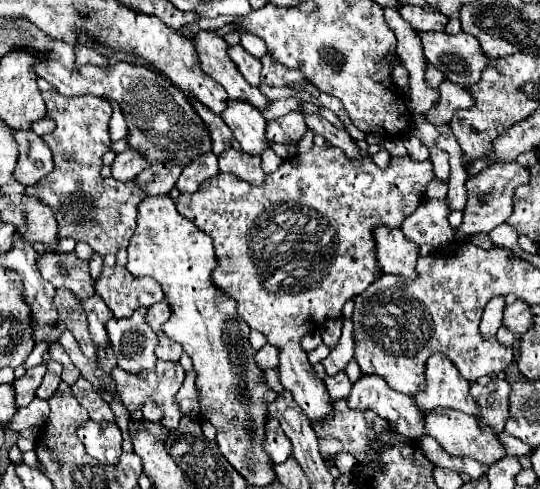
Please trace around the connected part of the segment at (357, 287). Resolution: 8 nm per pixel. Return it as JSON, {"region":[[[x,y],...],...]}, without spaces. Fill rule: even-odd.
{"region":[[[314,145],[312,151],[304,153],[304,155],[298,155],[294,159],[286,159],[274,173],[270,173],[266,179],[264,179],[264,185],[256,187],[256,185],[248,185],[246,181],[238,179],[238,177],[232,177],[232,175],[226,175],[226,173],[218,173],[216,179],[208,179],[196,193],[188,195],[180,195],[178,197],[178,213],[188,217],[192,223],[196,223],[198,229],[202,229],[204,233],[208,233],[214,241],[214,251],[216,251],[216,257],[218,257],[218,267],[216,267],[216,277],[214,277],[214,283],[226,293],[230,295],[236,303],[238,303],[238,313],[244,317],[244,321],[260,331],[270,345],[274,347],[280,347],[280,381],[282,381],[282,387],[288,389],[294,397],[294,401],[302,407],[302,411],[306,413],[308,421],[314,425],[322,419],[328,417],[328,413],[332,411],[332,405],[330,405],[330,397],[328,397],[328,391],[326,391],[326,385],[322,379],[318,379],[318,375],[314,373],[308,357],[306,357],[306,351],[300,347],[300,339],[316,329],[318,325],[322,325],[324,321],[328,319],[336,319],[336,317],[342,317],[342,307],[348,299],[356,297],[358,293],[362,293],[368,285],[372,285],[372,281],[376,281],[376,277],[382,275],[382,269],[380,265],[376,265],[376,255],[374,255],[374,229],[376,227],[388,227],[388,229],[398,229],[402,225],[402,221],[416,211],[416,207],[420,205],[422,197],[424,197],[424,191],[426,191],[426,185],[434,179],[434,173],[432,173],[432,163],[430,161],[412,161],[410,157],[392,157],[388,167],[386,169],[380,169],[368,155],[366,157],[356,157],[356,161],[352,161],[342,149],[336,149],[336,147],[318,147]]]}

